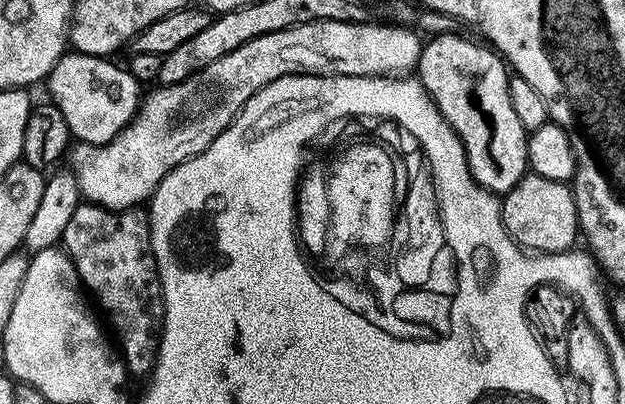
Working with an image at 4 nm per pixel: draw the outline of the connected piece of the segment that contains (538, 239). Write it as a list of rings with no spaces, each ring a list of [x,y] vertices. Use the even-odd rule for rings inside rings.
[[[527,171],[500,198],[501,218],[505,230],[522,249],[531,253],[548,253],[565,255],[576,241],[579,241],[577,223],[577,204],[573,198],[572,188],[566,182],[544,178],[532,171]]]

